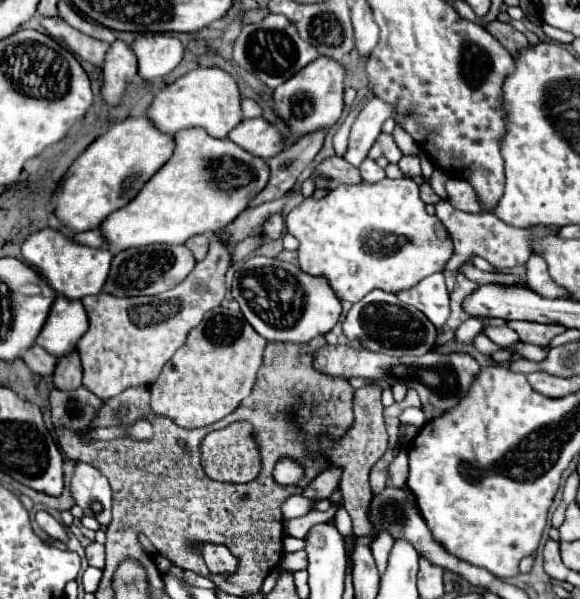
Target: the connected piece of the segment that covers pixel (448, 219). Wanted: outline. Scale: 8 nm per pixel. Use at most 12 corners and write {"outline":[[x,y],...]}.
{"outline":[[446,199],[436,217],[454,237],[446,269],[488,255],[498,271],[530,257],[530,239],[556,231],[516,229],[492,213],[464,213]]}

